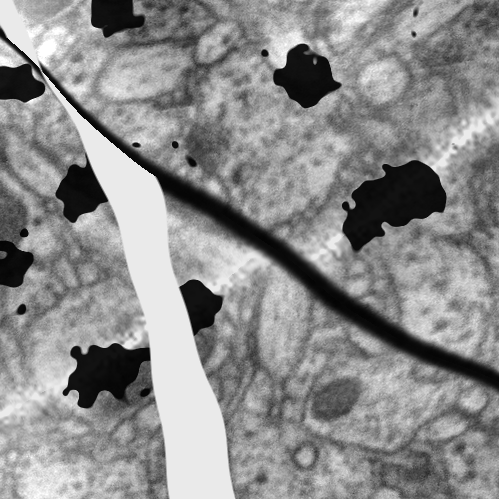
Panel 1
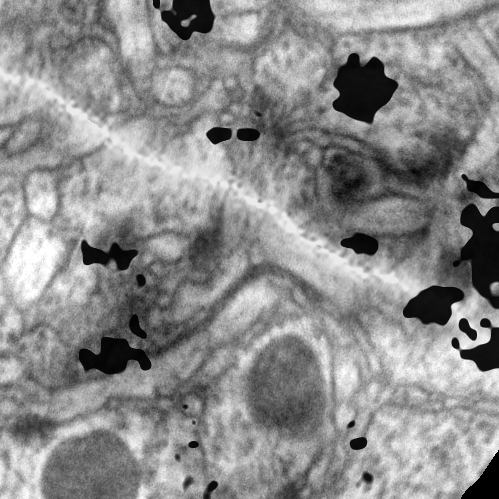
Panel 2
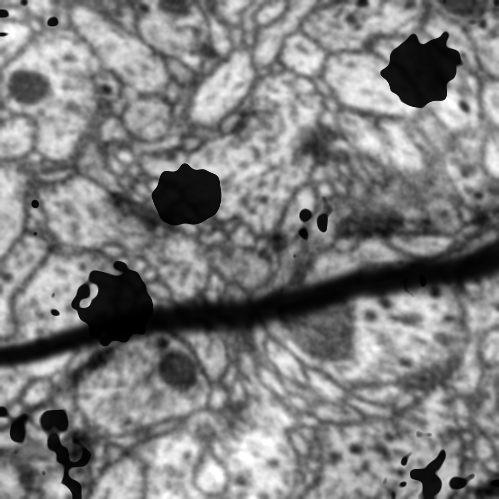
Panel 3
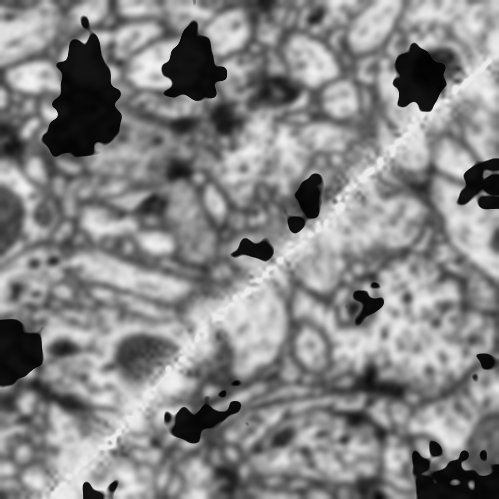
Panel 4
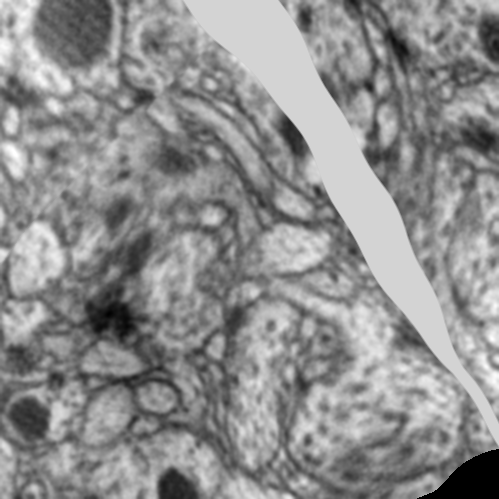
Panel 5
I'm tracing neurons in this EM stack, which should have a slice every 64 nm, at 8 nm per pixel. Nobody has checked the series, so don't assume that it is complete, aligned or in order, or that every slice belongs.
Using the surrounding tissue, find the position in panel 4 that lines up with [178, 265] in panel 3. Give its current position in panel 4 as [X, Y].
[320, 263]

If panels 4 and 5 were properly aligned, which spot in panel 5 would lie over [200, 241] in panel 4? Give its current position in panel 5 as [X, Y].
[229, 189]

